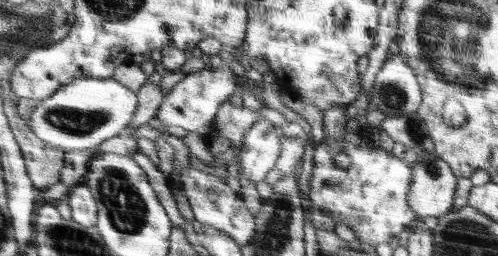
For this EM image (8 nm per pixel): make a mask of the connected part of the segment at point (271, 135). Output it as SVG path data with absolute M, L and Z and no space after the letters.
M262 117L256 120L244 137L245 145L239 153L242 172L246 179L258 186L258 182L265 181L275 167L282 152L279 128Z

